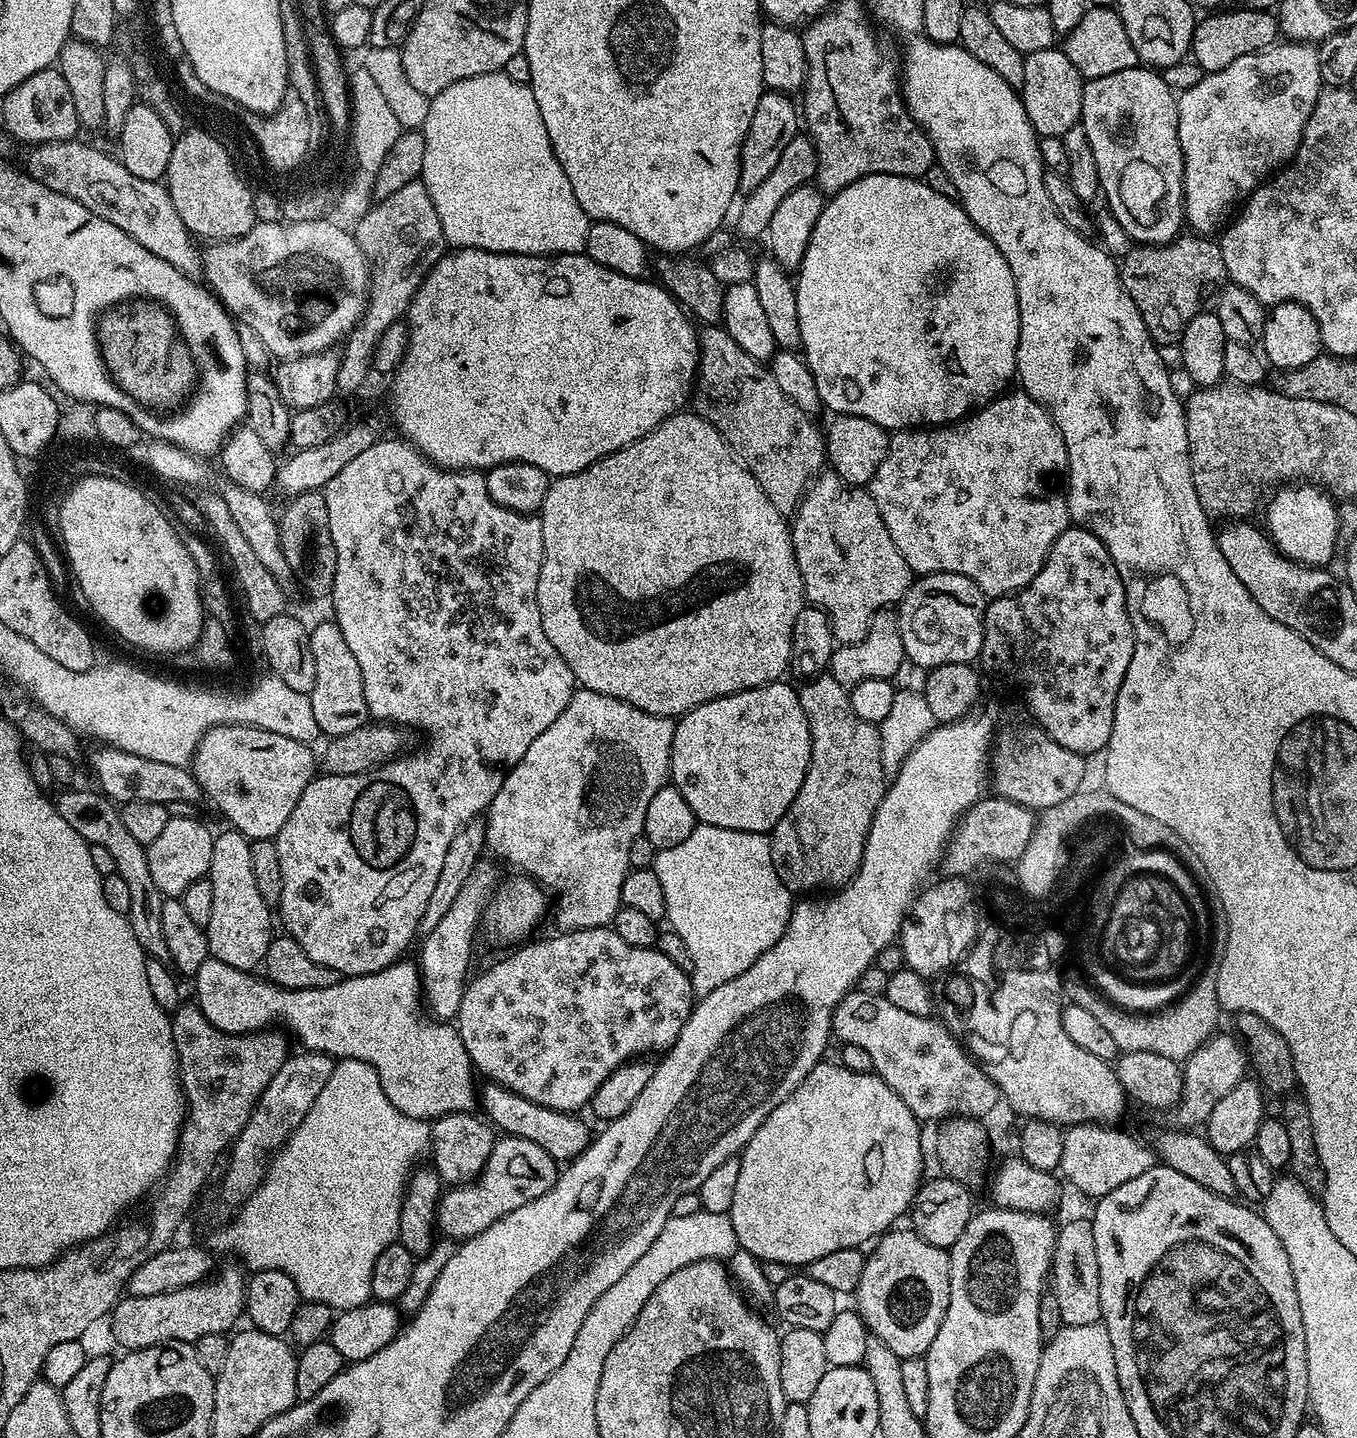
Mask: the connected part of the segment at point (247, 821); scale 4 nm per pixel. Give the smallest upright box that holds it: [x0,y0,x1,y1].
[190,724,318,841]

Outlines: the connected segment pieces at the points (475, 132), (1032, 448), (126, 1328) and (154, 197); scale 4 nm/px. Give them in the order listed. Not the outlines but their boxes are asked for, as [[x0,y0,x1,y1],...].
[[420,71,590,256],[870,390,1070,598],[110,1267,246,1350],[27,138,201,276]]

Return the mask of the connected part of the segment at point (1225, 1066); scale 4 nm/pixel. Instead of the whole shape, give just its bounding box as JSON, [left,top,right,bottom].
[1174,1035,1250,1130]

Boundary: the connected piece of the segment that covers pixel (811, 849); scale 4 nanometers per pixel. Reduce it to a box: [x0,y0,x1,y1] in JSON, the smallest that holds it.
[770,674,886,894]

